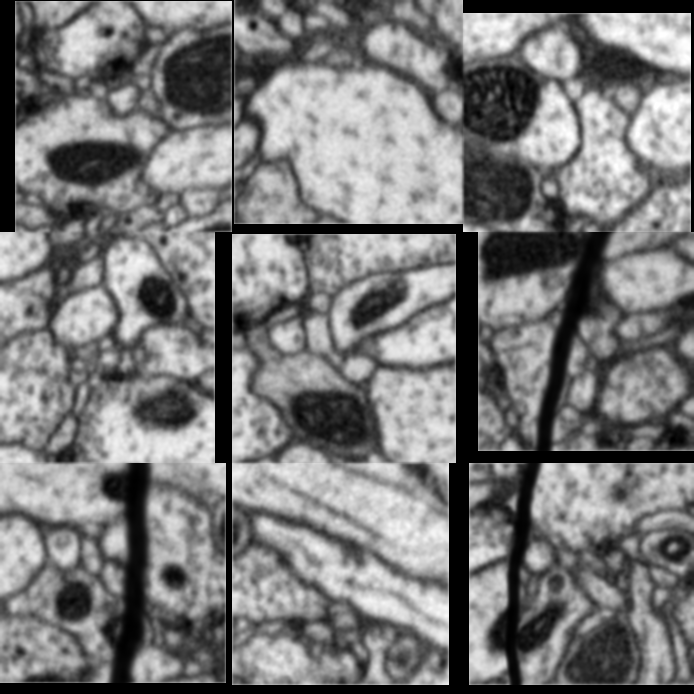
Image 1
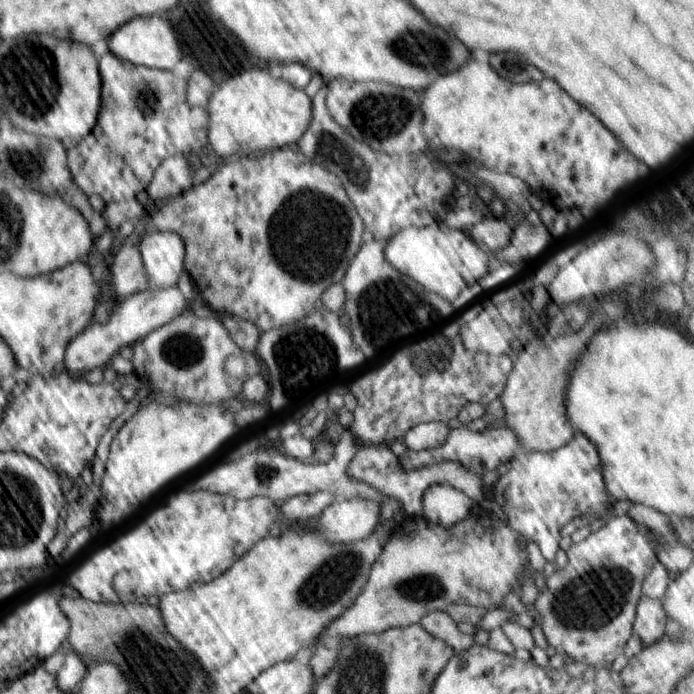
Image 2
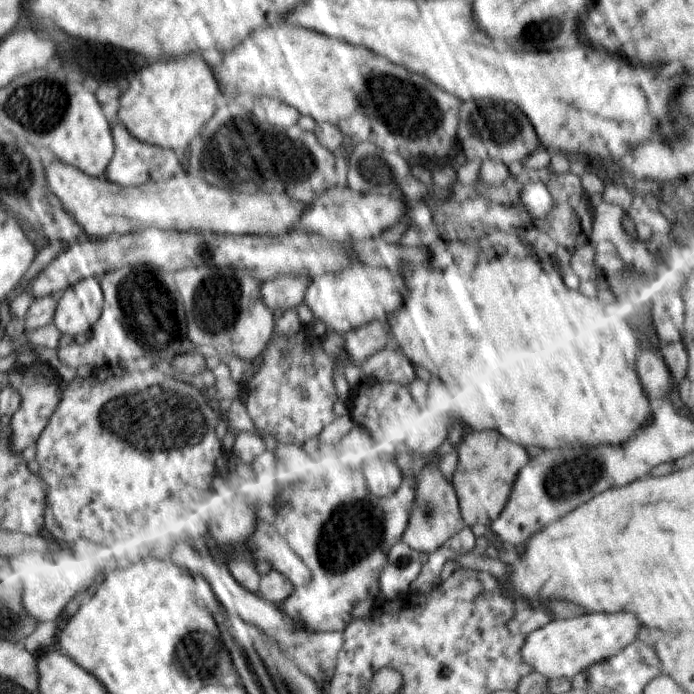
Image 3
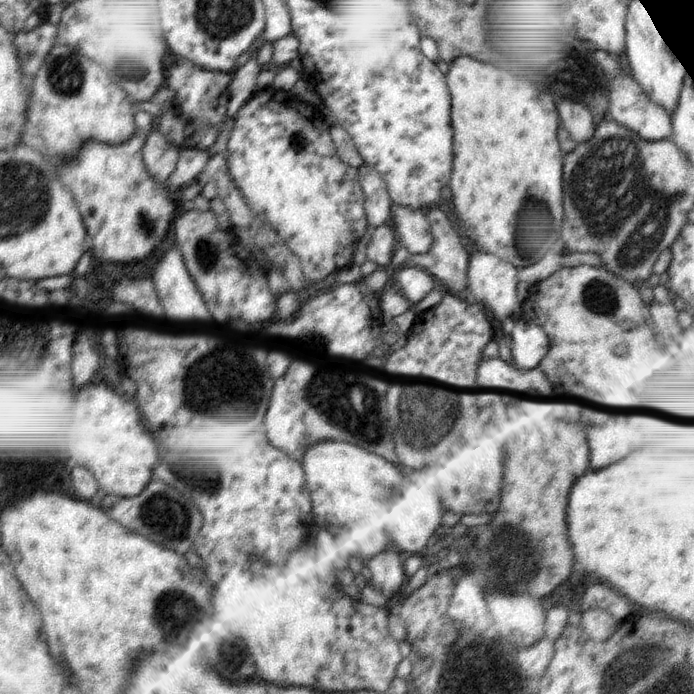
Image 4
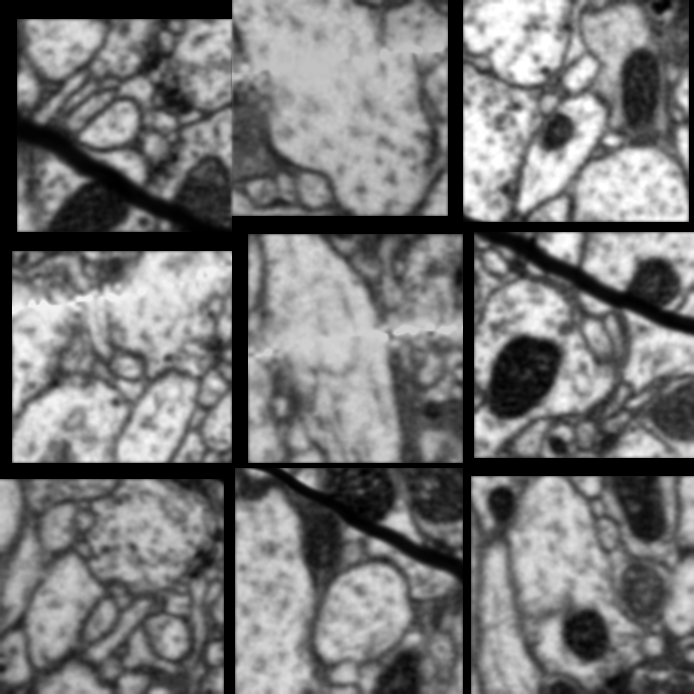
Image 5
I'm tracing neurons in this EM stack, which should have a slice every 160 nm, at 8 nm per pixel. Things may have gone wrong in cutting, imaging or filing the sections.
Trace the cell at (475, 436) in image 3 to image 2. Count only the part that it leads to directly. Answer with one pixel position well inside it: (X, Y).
(531, 397)

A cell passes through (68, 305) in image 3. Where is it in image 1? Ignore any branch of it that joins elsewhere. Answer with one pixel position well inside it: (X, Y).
(87, 316)

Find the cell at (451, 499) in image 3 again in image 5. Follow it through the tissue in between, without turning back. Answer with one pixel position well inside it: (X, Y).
(527, 444)

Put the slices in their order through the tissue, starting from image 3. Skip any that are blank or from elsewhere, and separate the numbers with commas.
3, 5, 1, 2, 4

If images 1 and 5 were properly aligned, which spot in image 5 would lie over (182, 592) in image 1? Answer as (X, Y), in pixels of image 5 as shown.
(603, 660)

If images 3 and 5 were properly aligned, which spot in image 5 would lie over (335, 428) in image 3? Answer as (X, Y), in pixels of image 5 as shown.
(194, 572)

